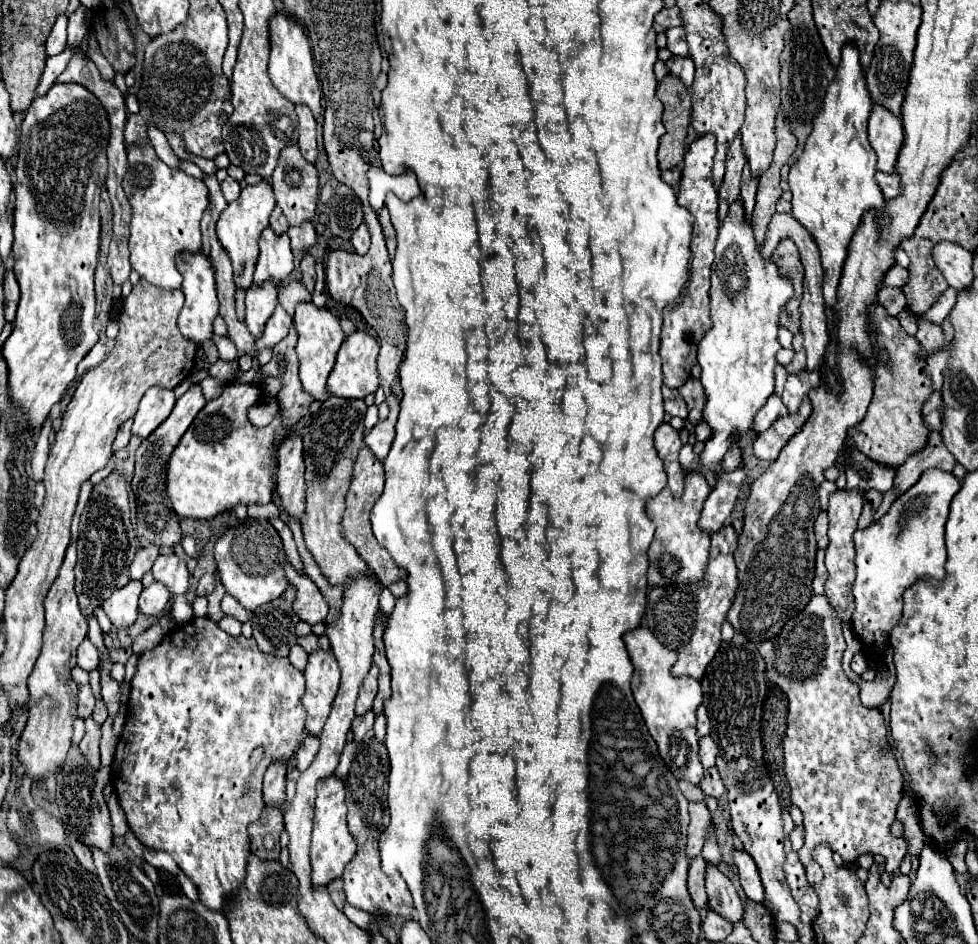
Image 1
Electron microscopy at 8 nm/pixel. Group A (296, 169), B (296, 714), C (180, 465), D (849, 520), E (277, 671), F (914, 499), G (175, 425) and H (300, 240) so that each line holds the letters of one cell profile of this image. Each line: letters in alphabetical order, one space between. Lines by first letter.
A
B E
C
D
F
G
H

